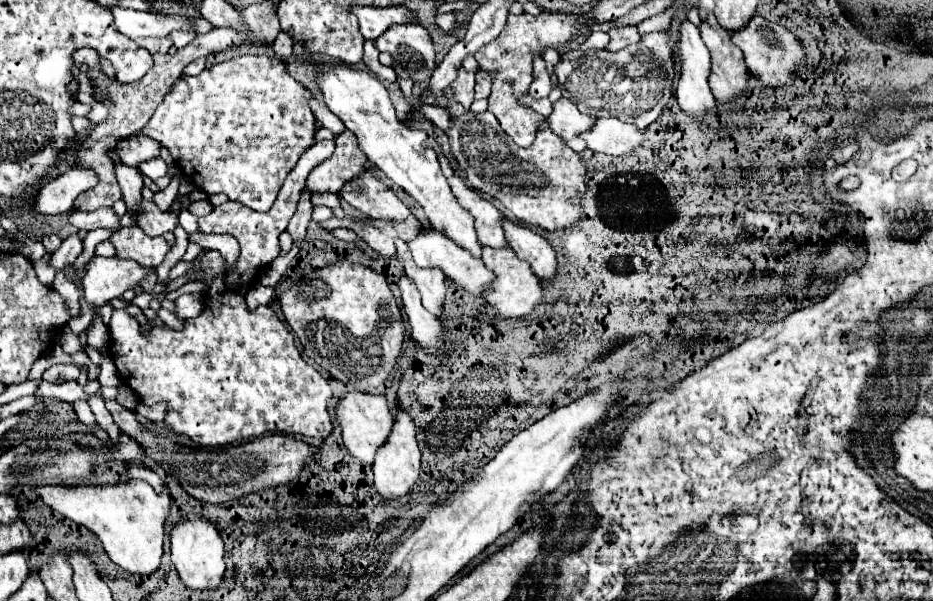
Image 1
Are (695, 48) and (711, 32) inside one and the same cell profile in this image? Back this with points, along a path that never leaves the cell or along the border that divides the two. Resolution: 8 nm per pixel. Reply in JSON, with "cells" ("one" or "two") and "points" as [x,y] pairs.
{"cells":"two","points":[[699,27],[702,40],[706,44],[711,56],[708,86],[717,101]]}

